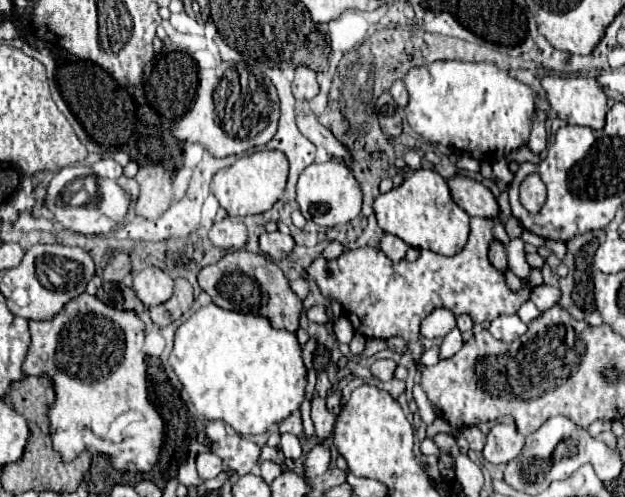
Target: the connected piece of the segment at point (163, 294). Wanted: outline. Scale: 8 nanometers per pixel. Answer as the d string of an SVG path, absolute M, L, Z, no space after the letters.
M145 268L133 276L133 286L139 300L151 308L163 304L173 294L173 278L165 274L161 268Z

